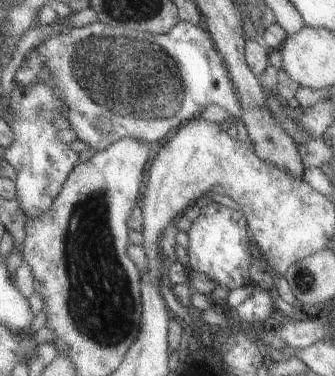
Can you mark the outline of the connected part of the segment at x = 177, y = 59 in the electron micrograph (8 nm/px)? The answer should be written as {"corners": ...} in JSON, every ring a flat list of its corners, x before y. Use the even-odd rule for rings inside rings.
{"corners":[[98,20,84,27,75,27,67,32,58,33,40,44,35,50,30,51,21,68,18,70,16,79,17,83,24,88,32,88,41,80,51,78,51,85,55,86,55,89,60,93,59,96,63,102,63,117,66,119,66,122,70,124,70,128,76,133,77,139,87,143,96,152,104,151,124,138,146,140,152,142,153,145,159,148,162,143,174,135,174,132,184,127,190,120,198,118,206,107,210,107,212,103,220,105,237,119,243,117,243,102,240,101,239,93,236,91,235,82,232,81,231,73,223,58,223,54,220,53,219,46,217,45,216,47,216,45,215,38,204,24,199,26,181,21,170,33,153,34,152,32,136,30,130,26,113,26,107,22],[100,117,110,117,112,123,114,123,114,131,102,133,100,131,100,125,98,125,98,119]]}

